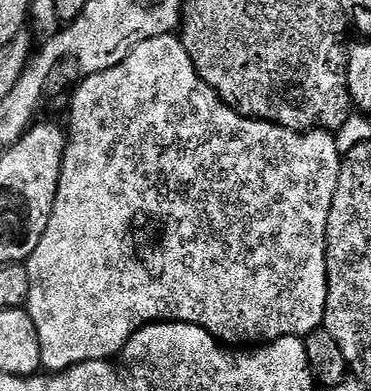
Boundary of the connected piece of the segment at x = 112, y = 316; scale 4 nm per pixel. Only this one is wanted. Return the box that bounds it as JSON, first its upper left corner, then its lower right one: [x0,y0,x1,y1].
[25,34,341,374]

